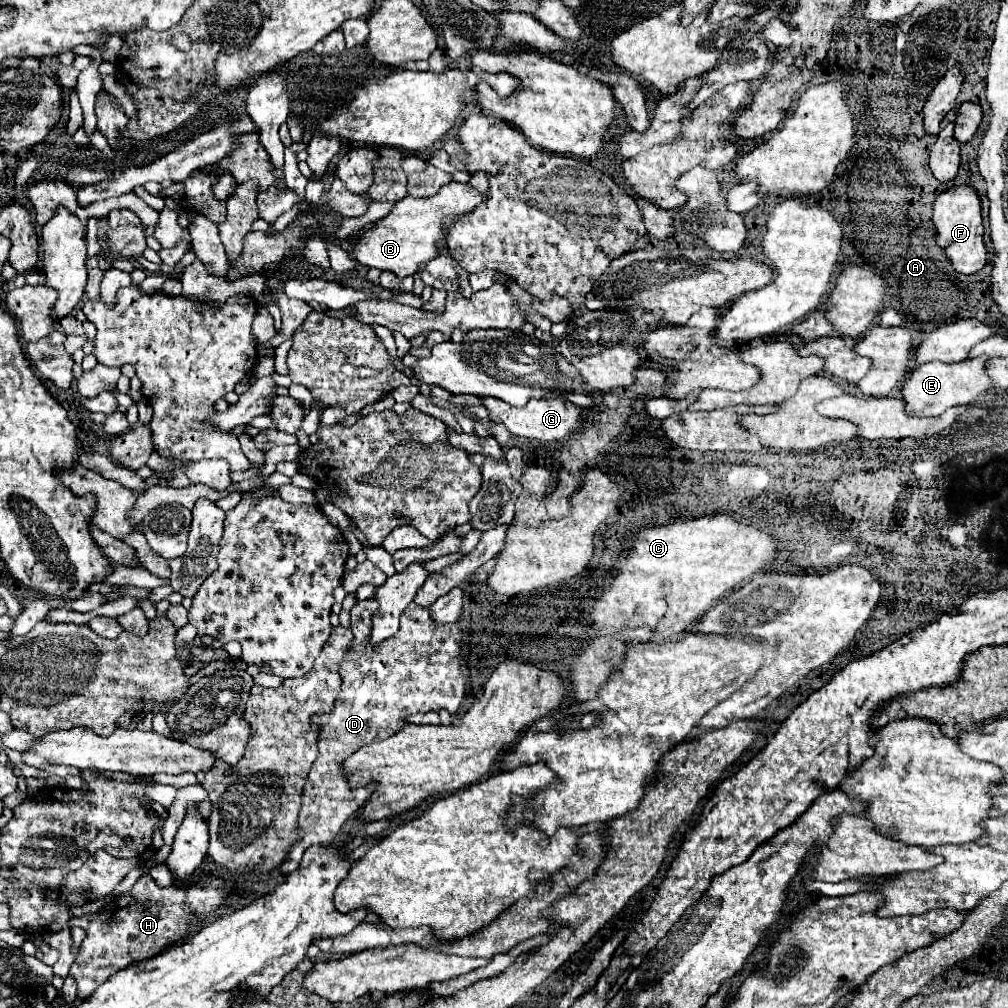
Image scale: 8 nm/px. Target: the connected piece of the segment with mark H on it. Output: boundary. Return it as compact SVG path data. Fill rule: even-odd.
M143 874L133 886L133 896L113 900L97 914L73 918L71 926L79 926L87 932L87 938L83 940L81 950L69 972L77 982L79 996L89 998L89 994L97 990L97 986L101 986L117 970L147 960L161 948L179 940L183 934L189 932L189 928L197 926L211 912L225 906L231 896L235 894L225 888L223 880L217 878L207 878L197 886L189 886L189 890L177 890L177 886L159 888L149 874Z

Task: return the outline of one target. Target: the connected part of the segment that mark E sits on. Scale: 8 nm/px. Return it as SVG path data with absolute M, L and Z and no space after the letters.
M967 358L957 364L927 362L911 368L907 380L901 386L901 398L905 412L911 416L939 416L951 406L969 404L991 388L989 376L985 374L985 358Z

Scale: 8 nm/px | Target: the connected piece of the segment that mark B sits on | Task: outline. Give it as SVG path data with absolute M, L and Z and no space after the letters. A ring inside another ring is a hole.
M449 182L441 186L439 192L429 198L405 196L393 206L387 216L379 218L371 230L365 230L353 238L355 244L351 248L351 254L359 264L367 268L377 268L381 272L387 270L399 278L413 276L417 274L417 266L439 256L435 242L443 236L443 218L463 216L471 212L477 204L481 204L481 194L473 186L459 182Z

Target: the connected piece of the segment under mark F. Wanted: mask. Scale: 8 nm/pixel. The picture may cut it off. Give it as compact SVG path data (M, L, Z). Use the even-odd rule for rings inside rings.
M953 186L937 196L933 202L933 228L937 230L937 244L945 250L947 260L959 274L975 274L987 262L987 248L983 242L981 200L971 186Z

